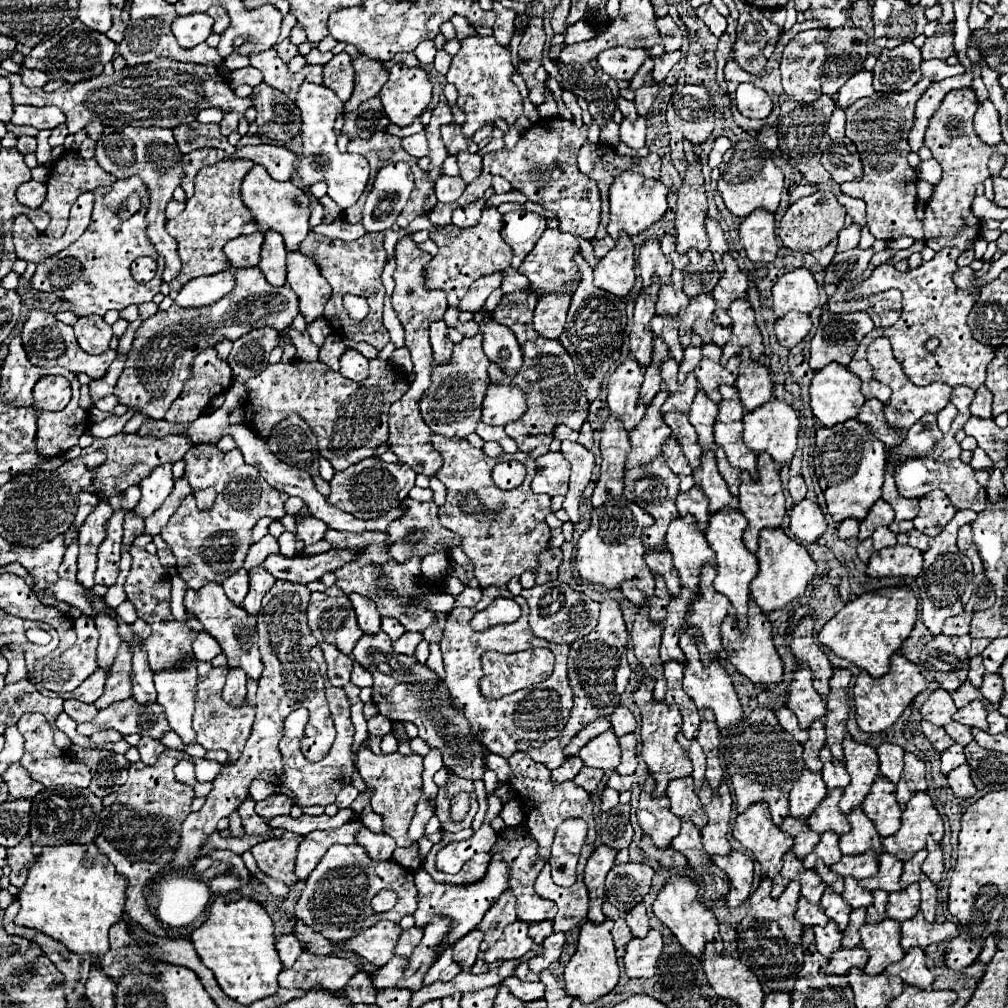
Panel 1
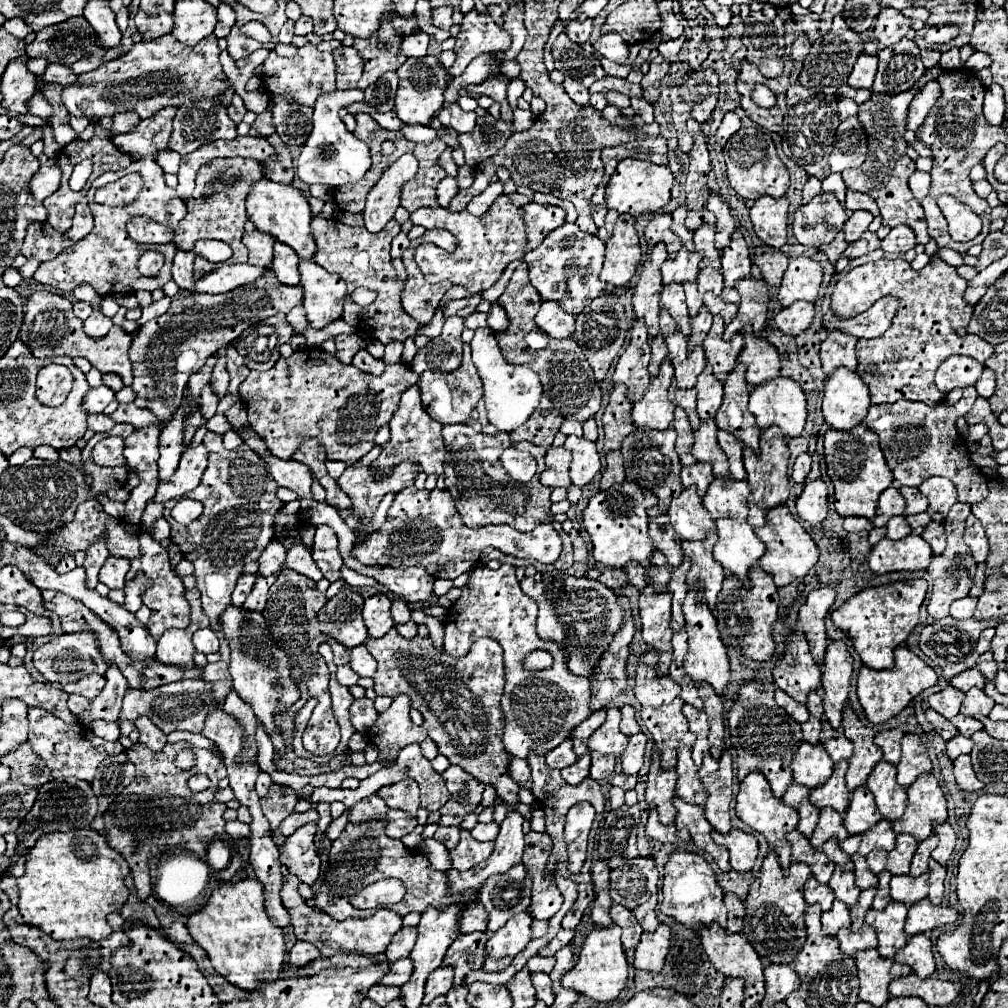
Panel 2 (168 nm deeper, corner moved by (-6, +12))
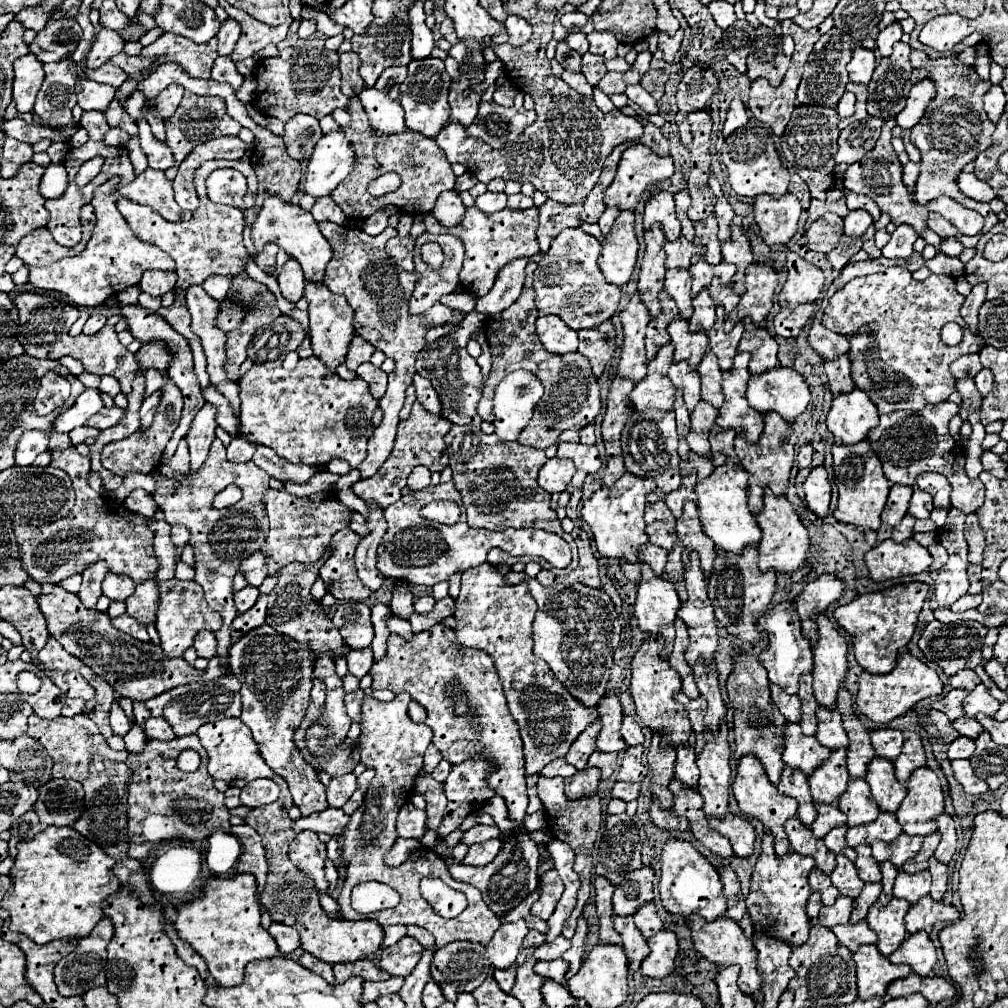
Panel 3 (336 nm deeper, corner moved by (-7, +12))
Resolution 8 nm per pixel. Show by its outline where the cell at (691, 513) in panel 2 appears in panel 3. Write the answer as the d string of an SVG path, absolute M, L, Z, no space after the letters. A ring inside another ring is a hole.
M680 487L680 489L676 489L676 491L672 491L672 493L668 493L668 495L666 495L666 505L668 505L668 509L672 511L672 515L674 515L676 519L680 519L680 515L682 515L684 501L690 497L688 493L690 493L688 489Z

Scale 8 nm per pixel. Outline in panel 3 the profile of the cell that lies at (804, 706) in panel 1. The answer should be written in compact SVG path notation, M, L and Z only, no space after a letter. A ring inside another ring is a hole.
M784 601L778 603L774 609L770 609L766 615L760 617L760 629L766 631L770 635L768 647L762 651L760 655L760 663L764 665L764 669L768 671L768 679L770 683L782 687L786 693L796 695L798 693L798 679L802 673L812 671L814 661L812 661L812 647L810 643L802 637L800 631L800 619L796 615L796 609Z

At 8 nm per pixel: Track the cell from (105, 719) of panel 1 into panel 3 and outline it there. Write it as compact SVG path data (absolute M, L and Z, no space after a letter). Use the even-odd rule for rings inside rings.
M226 673L214 681L204 681L204 683L190 683L190 685L180 685L170 691L164 691L144 703L152 717L164 717L176 737L192 735L198 731L200 725L210 723L214 719L224 719L224 717L238 717L240 715L240 681Z

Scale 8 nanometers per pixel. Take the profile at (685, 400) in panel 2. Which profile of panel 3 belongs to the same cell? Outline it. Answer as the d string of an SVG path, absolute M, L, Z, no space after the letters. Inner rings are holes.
M672 363L668 375L670 375L670 381L678 389L682 389L686 407L688 407L688 411L692 411L698 405L698 401L700 401L700 379L698 379L698 373L690 371L688 363Z

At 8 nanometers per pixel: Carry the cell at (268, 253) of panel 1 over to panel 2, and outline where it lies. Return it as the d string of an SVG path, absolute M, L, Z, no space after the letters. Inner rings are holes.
M275 243L275 259L273 259L273 271L283 285L299 285L299 257L291 247L283 243Z

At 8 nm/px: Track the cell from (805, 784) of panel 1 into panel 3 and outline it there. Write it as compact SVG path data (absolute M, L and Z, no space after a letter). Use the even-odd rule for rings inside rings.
M788 723L788 727L784 729L784 737L784 763L792 769L802 771L804 775L812 775L816 767L820 767L832 753L828 747L820 745L816 737L806 737L800 731L798 723Z

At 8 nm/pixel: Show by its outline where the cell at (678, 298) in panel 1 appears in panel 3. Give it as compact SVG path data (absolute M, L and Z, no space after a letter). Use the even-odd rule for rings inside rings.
M684 237L676 239L676 241L666 241L664 245L666 251L666 269L688 269L690 267L690 259L694 255L704 255L706 247L702 245L694 245L690 241L686 241Z

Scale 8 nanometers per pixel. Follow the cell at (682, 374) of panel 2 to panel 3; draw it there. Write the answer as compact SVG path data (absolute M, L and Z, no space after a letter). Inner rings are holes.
M676 317L668 325L668 335L674 345L674 361L688 361L690 369L698 369L702 357L708 351L708 337L704 331L692 333L688 329L688 321L682 317Z

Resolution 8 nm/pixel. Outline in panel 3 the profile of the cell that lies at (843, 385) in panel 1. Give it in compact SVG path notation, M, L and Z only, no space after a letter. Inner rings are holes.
M854 387L850 393L834 397L832 407L826 415L826 425L834 433L838 443L854 445L866 439L868 431L878 423L878 409L870 397Z

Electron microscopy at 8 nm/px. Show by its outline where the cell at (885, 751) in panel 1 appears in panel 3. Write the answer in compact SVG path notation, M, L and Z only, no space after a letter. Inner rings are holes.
M878 729L870 733L872 739L872 747L876 749L876 753L884 759L894 761L900 755L902 749L902 731L896 729Z

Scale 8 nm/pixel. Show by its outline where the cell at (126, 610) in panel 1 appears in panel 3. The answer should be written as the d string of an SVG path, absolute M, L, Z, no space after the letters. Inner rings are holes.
M146 579L146 583L136 583L134 595L126 601L128 615L140 623L150 623L156 619L156 613L152 613L154 603L158 603L158 581Z

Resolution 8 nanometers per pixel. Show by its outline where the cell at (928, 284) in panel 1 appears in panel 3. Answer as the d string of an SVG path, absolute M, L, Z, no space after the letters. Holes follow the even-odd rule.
M888 267L882 273L856 277L848 281L842 289L838 289L824 309L822 323L834 331L856 331L868 325L872 329L870 335L858 335L850 339L850 359L852 359L852 379L856 387L868 393L872 403L878 407L878 413L892 413L898 409L920 411L926 405L942 403L954 391L954 379L948 371L948 365L968 353L978 353L984 347L984 339L974 335L964 319L960 317L960 307L964 297L956 291L956 281L950 275L930 275L924 281L908 283L908 269L904 267ZM956 321L964 329L964 339L950 347L940 339L940 329L948 323Z

